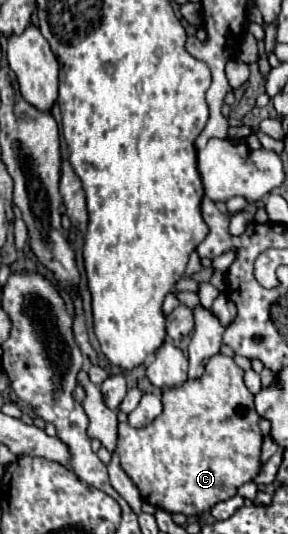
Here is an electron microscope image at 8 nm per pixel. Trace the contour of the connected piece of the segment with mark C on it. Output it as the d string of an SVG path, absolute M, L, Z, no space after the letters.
M223 354L211 358L205 366L205 374L195 382L187 380L179 390L165 390L163 412L153 424L139 430L121 422L117 428L119 466L135 482L141 498L151 506L187 517L210 511L217 502L235 496L243 482L251 482L255 478L261 464L261 442L259 414L253 406L253 394L243 384L243 370L233 362L233 358Z

